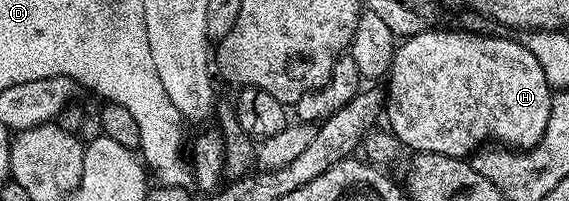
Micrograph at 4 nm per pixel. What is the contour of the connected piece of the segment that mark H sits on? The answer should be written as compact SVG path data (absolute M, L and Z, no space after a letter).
M431 29L424 33L407 35L394 48L394 60L390 66L388 82L384 87L384 119L388 124L391 135L397 137L403 148L414 153L436 153L444 157L456 157L466 159L473 156L474 152L483 145L493 141L498 145L505 145L511 149L525 149L535 147L544 137L544 129L548 129L548 113L550 112L550 96L552 89L544 77L544 69L540 69L540 61L532 57L532 53L526 47L525 42L514 39L501 39L498 35L473 35L470 31L442 31L443 29Z

